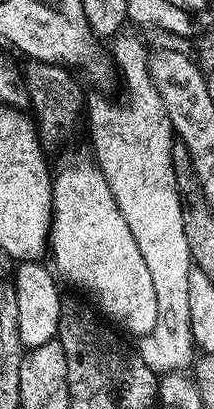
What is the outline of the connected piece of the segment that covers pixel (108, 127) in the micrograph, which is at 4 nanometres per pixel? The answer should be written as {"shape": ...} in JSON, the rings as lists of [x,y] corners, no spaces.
{"shape":[[[121,34],[113,40],[112,56],[113,64],[118,67],[122,73],[124,79],[124,102],[120,103],[106,97],[94,97],[85,102],[84,105],[84,121],[90,124],[90,145],[94,148],[94,154],[92,154],[93,160],[96,162],[98,168],[102,170],[104,179],[107,180],[108,187],[111,188],[112,195],[116,199],[116,206],[120,209],[120,214],[124,217],[128,228],[132,231],[132,236],[136,239],[136,246],[140,249],[140,254],[143,255],[144,261],[148,265],[149,274],[152,275],[153,290],[156,291],[156,325],[152,327],[152,331],[148,331],[137,342],[136,348],[138,354],[144,359],[144,363],[148,363],[148,367],[153,369],[158,375],[164,373],[176,373],[187,368],[186,365],[186,349],[193,350],[195,348],[195,341],[192,331],[192,319],[189,318],[188,307],[188,275],[192,268],[192,262],[190,260],[190,252],[188,251],[188,238],[184,236],[184,222],[180,215],[180,199],[178,198],[178,188],[176,187],[176,175],[174,174],[174,168],[172,167],[172,147],[175,142],[174,129],[170,126],[170,120],[168,115],[164,111],[164,103],[160,103],[160,95],[156,91],[156,87],[152,83],[150,78],[150,72],[148,71],[149,50],[147,46],[142,44],[134,37]]]}

